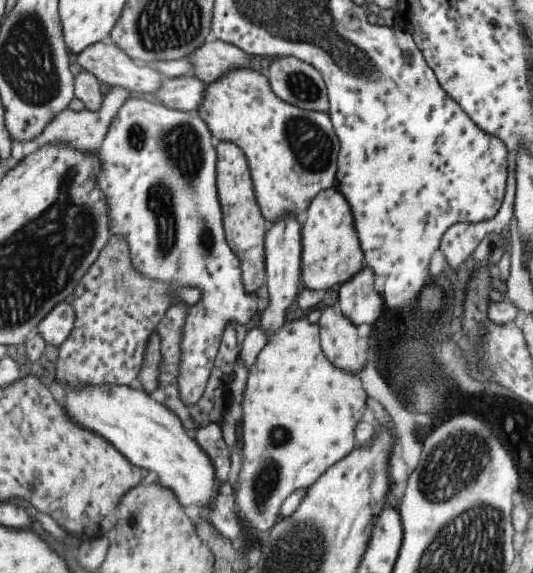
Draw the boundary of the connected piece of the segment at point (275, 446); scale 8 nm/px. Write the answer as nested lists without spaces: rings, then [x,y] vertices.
[[[301,318],[286,322],[261,349],[255,364],[249,368],[241,409],[239,453],[242,466],[233,499],[239,505],[237,513],[245,525],[244,536],[250,542],[257,531],[266,531],[277,525],[283,501],[295,492],[311,487],[337,460],[342,460],[356,446],[354,431],[367,407],[367,393],[362,388],[357,372],[337,368],[323,354],[318,323]]]

